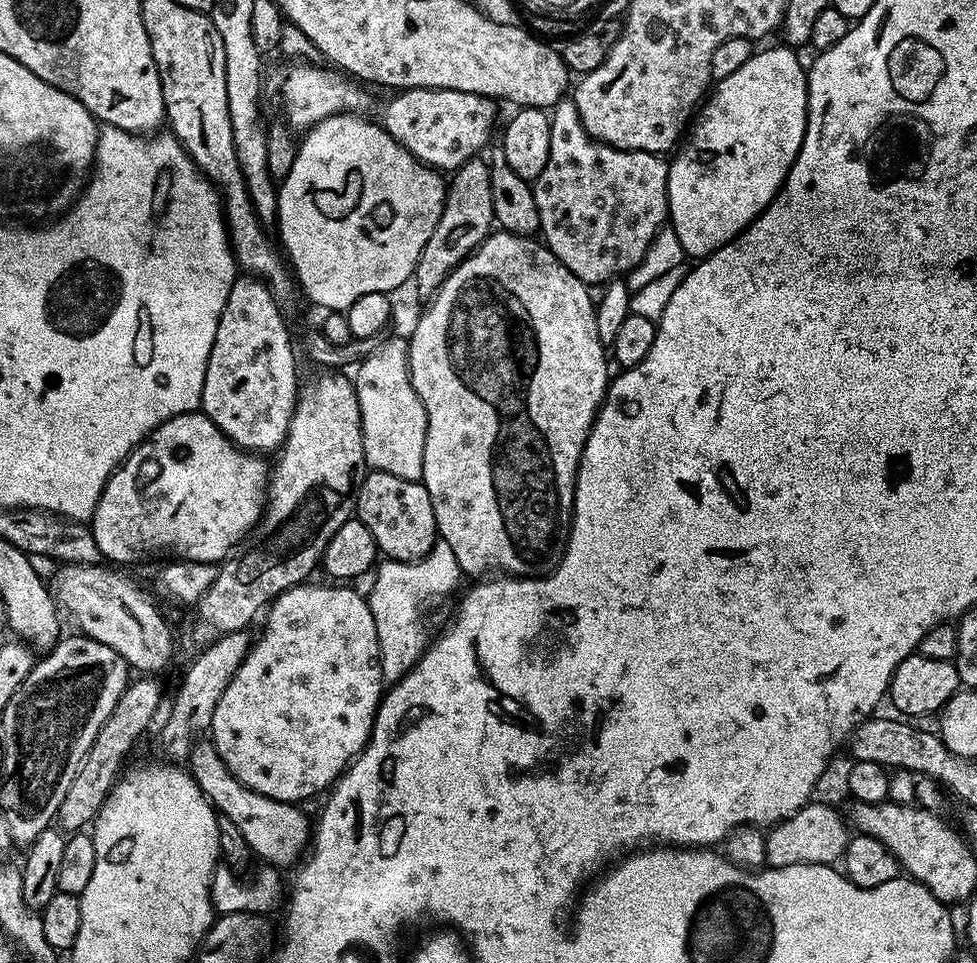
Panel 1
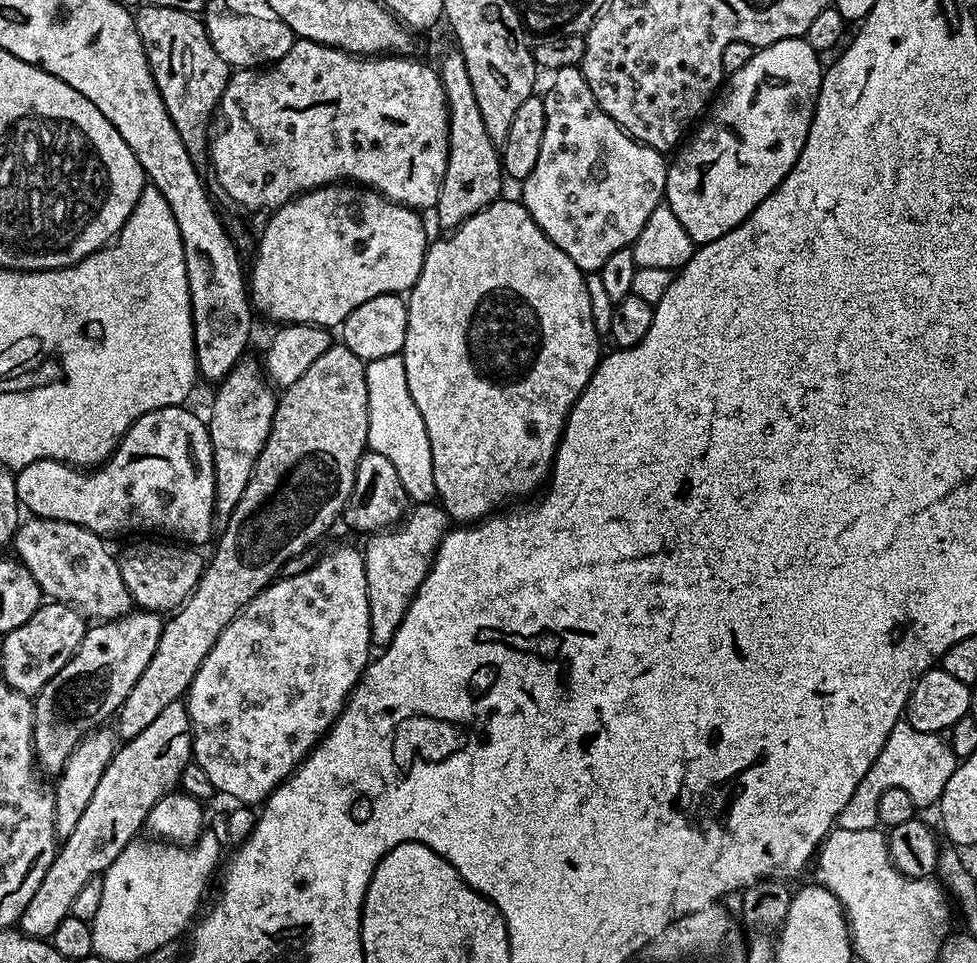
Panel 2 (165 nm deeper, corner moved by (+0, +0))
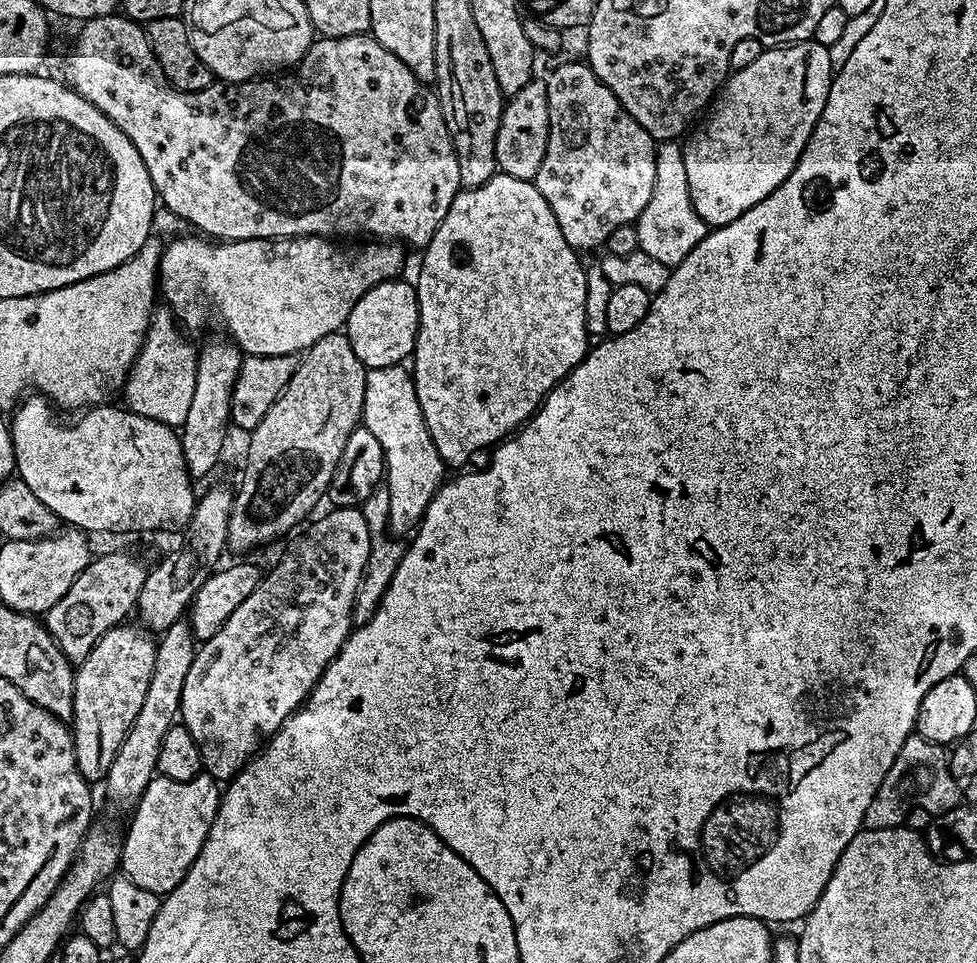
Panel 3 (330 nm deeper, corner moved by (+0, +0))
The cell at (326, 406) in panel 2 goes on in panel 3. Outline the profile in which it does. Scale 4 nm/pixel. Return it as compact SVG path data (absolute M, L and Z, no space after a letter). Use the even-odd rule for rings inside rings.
M343 331L318 338L318 342L311 344L299 357L294 378L290 378L286 390L282 390L274 406L266 410L266 418L251 429L248 457L244 460L244 477L240 480L240 489L235 489L232 509L228 511L229 553L248 552L259 544L268 544L286 535L291 528L299 529L317 511L316 503L325 499L330 478L334 478L334 470L338 466L338 458L342 458L342 446L346 446L346 438L350 438L352 431L361 423L365 394L364 363L358 354L354 354Z

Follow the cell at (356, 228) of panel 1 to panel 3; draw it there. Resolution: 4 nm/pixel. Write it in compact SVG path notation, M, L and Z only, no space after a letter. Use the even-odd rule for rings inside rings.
M184 236L172 245L169 243L160 255L159 295L185 329L202 327L208 320L208 307L212 307L220 315L225 330L229 332L225 333L232 343L241 353L250 356L303 353L311 344L318 342L318 338L341 331L347 325L350 310L354 310L358 298L382 282L397 279L404 268L405 249L396 242L372 242L365 252L351 252L323 236L216 243L192 236Z

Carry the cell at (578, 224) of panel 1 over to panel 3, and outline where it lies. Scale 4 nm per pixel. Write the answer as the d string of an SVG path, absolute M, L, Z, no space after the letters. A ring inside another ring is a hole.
M566 62L546 76L546 83L548 86L548 141L546 142L546 154L542 158L542 166L538 166L538 174L534 181L536 189L540 191L542 198L546 198L546 206L554 210L554 218L558 218L558 230L562 230L562 238L566 238L566 242L570 242L572 248L583 250L583 248L596 248L599 244L600 247L607 245L610 234L614 234L618 226L635 225L642 210L646 210L646 202L650 202L650 194L654 191L657 141L653 140L652 135L646 130L642 130L642 126L634 122L634 118L630 118L622 102L614 98L612 91L596 77L587 63Z

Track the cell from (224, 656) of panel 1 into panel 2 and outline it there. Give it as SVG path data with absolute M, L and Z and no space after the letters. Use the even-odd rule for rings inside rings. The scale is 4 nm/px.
M175 700L142 734L117 747L98 781L94 798L90 798L78 826L74 826L74 834L63 837L50 870L46 870L46 878L42 878L42 886L34 890L30 906L20 915L19 931L33 938L51 937L52 932L58 930L58 922L70 915L82 886L86 886L90 878L103 874L114 858L137 839L136 831L146 825L151 808L180 784L180 776L193 760L192 720L187 707Z

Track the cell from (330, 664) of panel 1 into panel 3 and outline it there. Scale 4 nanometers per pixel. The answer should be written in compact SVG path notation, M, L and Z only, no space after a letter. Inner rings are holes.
M359 507L354 508L332 508L328 510L325 516L317 515L299 533L300 537L285 550L280 556L280 561L267 569L266 575L261 580L260 585L253 590L248 598L228 618L213 637L203 641L197 647L196 657L190 666L190 674L186 674L186 686L182 686L182 702L180 703L179 719L182 724L188 728L194 738L194 742L200 747L201 758L203 760L203 771L212 776L217 782L227 782L233 776L243 772L245 764L261 751L262 745L267 741L269 736L273 736L280 727L296 712L296 709L303 705L309 694L314 690L318 678L326 670L326 666L342 650L349 632L354 625L352 622L352 607L354 598L358 594L360 579L366 566L366 558L370 558L370 542L372 535L366 526L366 518Z

